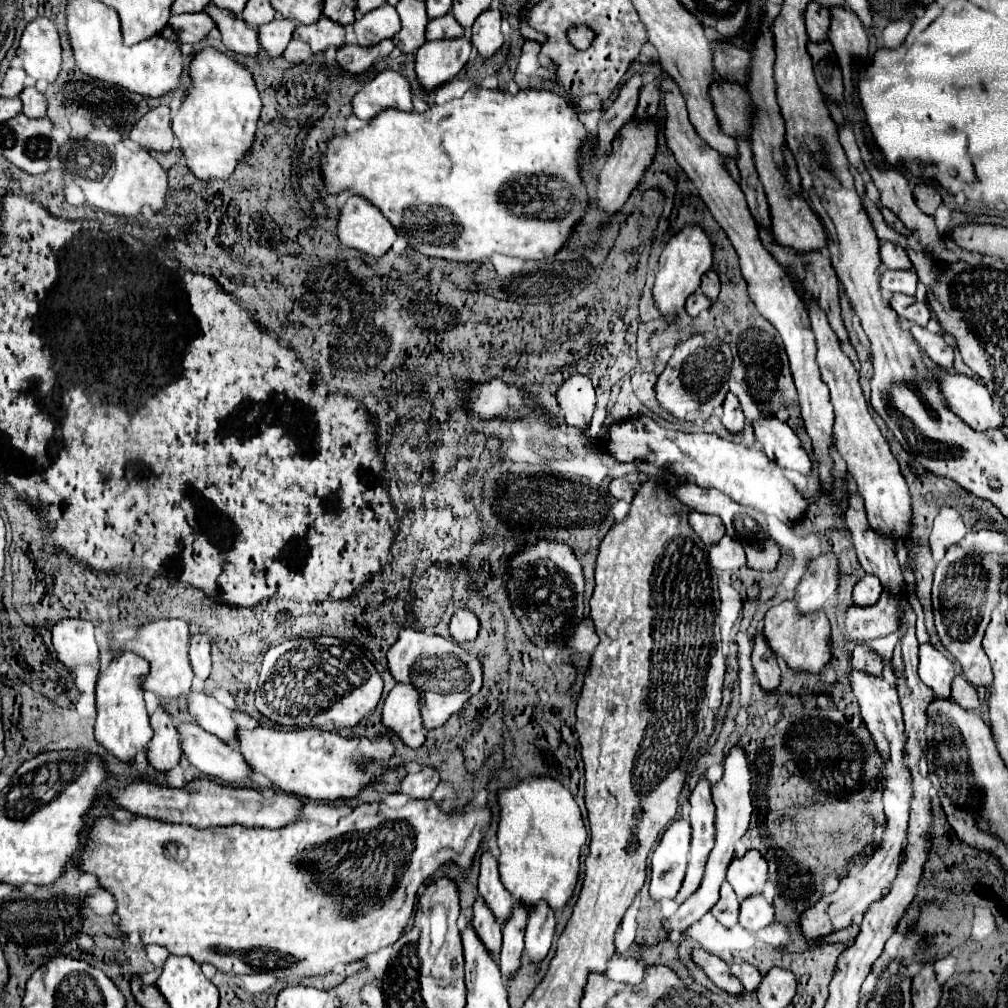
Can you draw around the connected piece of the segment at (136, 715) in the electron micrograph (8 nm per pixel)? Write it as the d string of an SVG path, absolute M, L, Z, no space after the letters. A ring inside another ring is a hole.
M122 651L118 657L110 659L110 665L100 673L96 685L96 739L100 745L110 749L122 761L134 761L138 749L144 749L152 739L152 727L148 711L142 699L142 681L148 675L146 659L132 651Z

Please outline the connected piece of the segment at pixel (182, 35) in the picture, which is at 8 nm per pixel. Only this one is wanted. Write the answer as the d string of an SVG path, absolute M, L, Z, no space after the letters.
M182 13L172 15L168 21L168 27L162 31L162 35L170 41L178 43L198 43L202 41L212 29L214 19L208 17L208 13Z

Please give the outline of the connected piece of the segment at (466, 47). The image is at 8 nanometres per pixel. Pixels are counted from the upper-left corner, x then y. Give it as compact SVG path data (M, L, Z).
M470 39L426 41L416 53L416 75L422 89L432 91L452 81L470 57Z

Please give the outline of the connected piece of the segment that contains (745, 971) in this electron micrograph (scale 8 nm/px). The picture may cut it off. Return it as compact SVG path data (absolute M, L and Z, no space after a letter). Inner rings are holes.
M742 963L742 965L732 965L732 973L736 973L736 977L754 977L754 987L758 987L760 983L760 973L754 965L750 963Z

